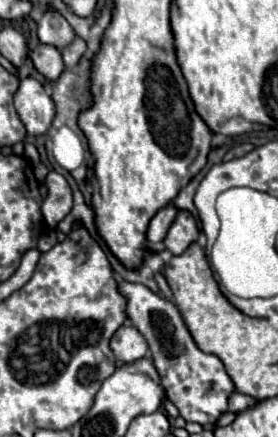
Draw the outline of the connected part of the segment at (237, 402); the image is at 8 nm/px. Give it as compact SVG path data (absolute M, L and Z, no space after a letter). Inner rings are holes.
M234 392L234 394L230 394L230 400L228 400L228 412L242 412L242 410L254 406L254 402L256 402L254 398Z

